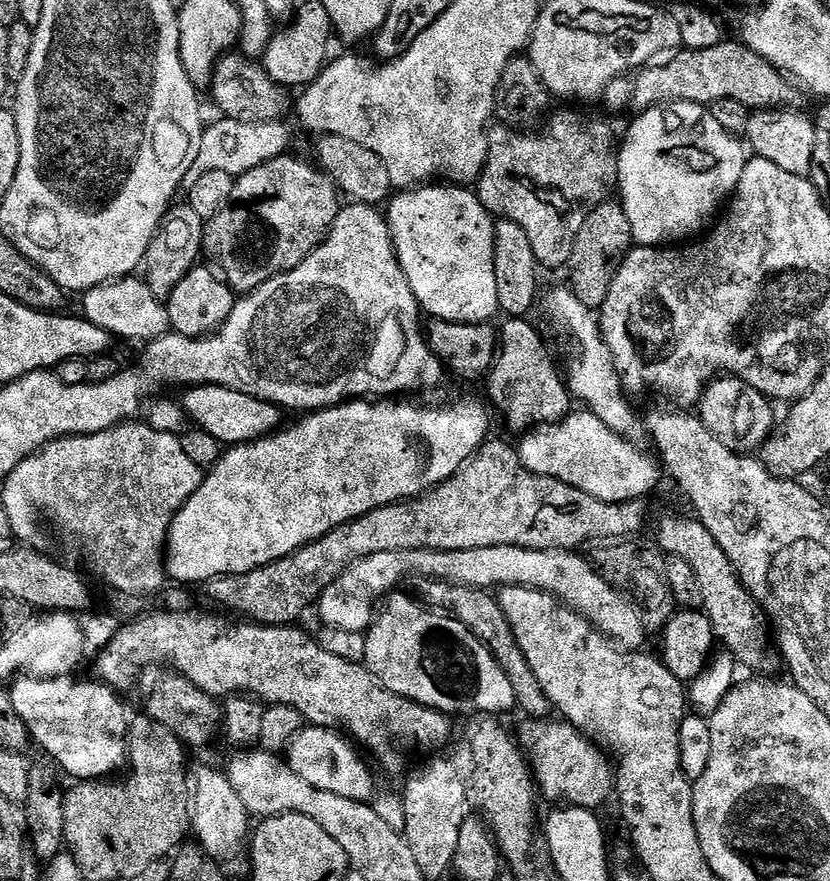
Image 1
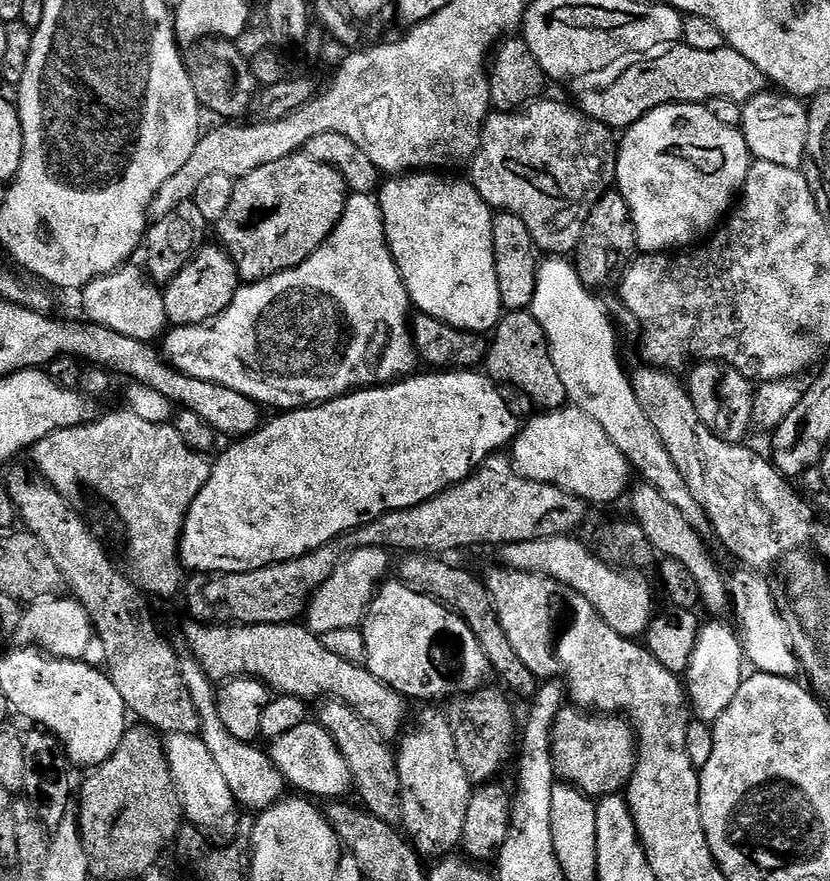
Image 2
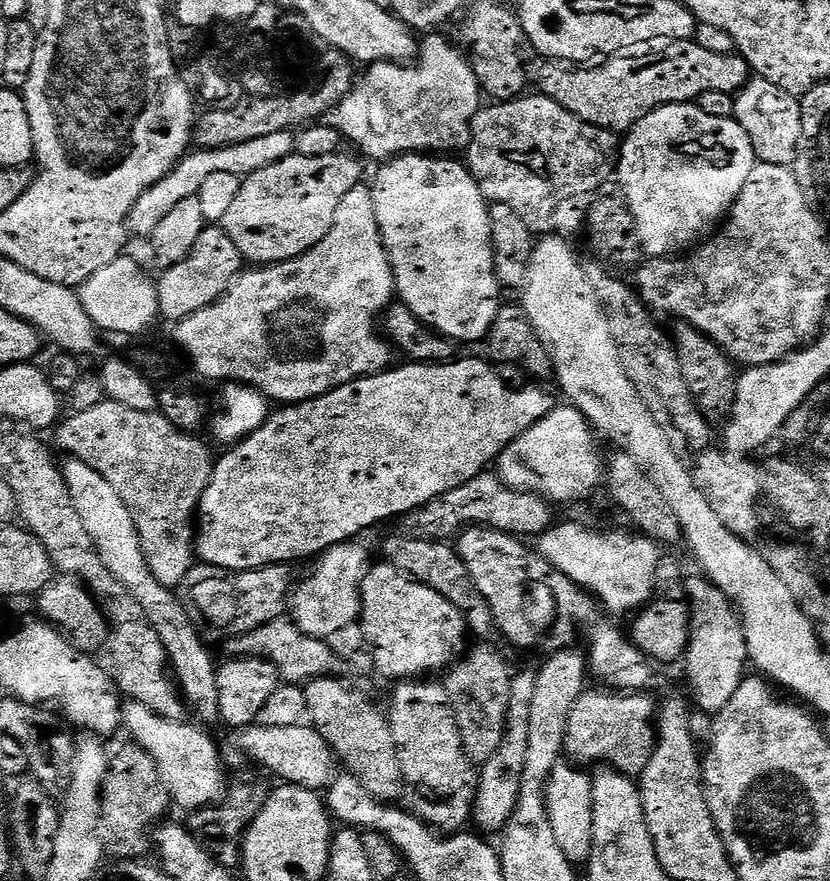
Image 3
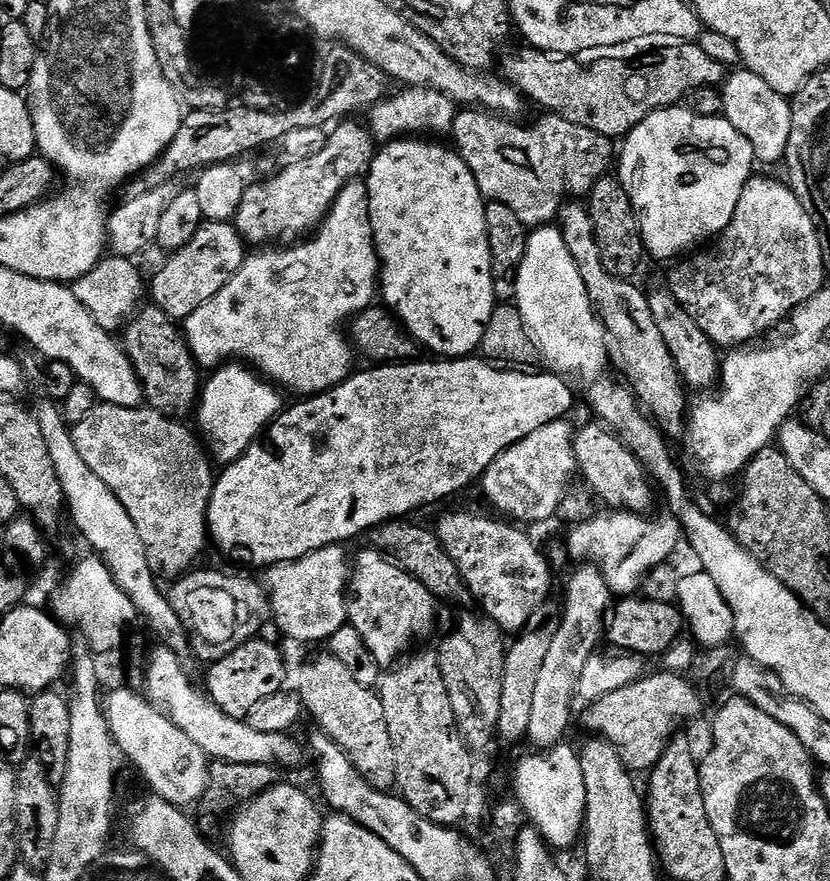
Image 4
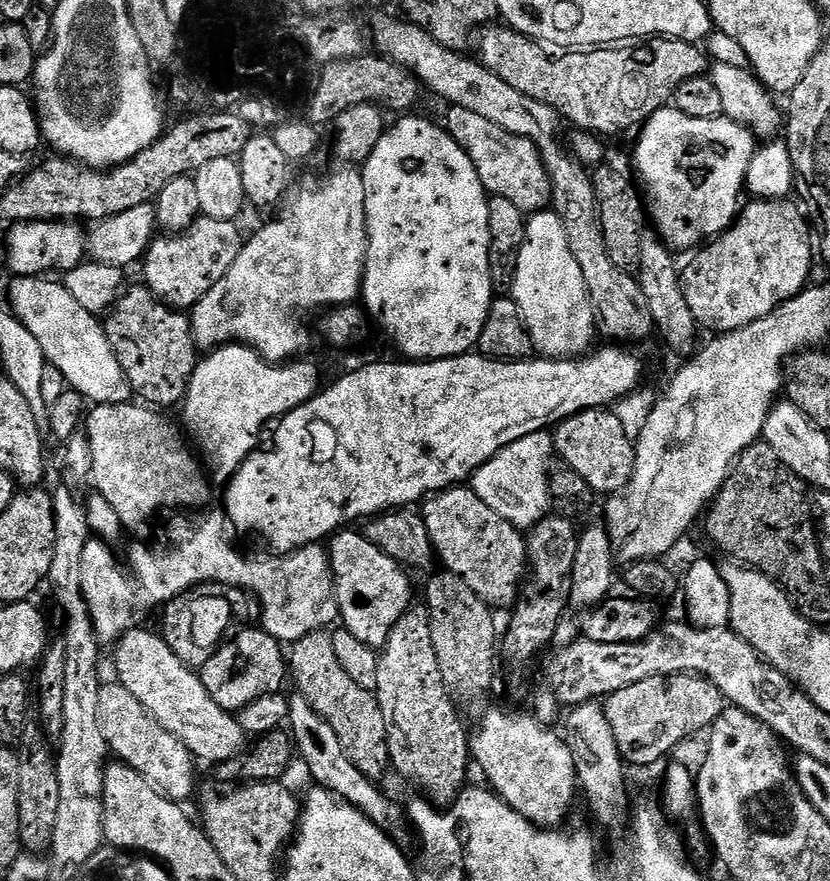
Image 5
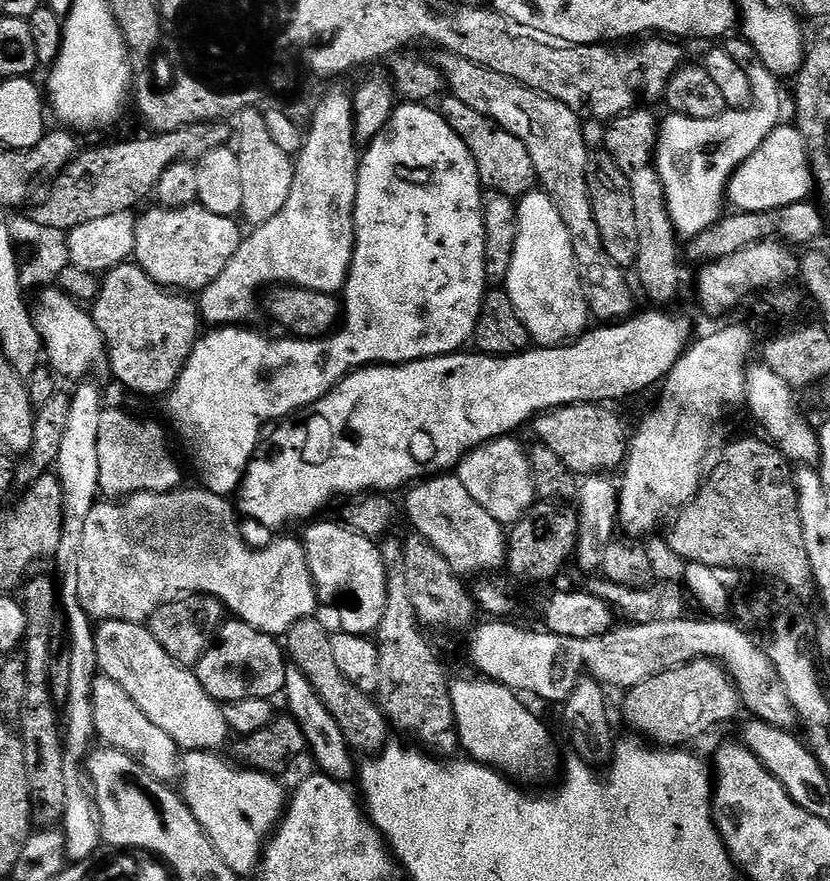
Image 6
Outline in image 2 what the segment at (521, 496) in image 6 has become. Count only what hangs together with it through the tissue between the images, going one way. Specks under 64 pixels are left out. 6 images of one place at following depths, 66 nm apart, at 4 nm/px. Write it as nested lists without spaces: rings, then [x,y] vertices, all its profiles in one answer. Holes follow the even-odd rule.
[[[575,406],[536,415],[540,416],[525,423],[510,445],[512,466],[519,476],[560,488],[592,506],[612,504],[629,491],[634,480],[632,463],[610,442],[598,422]]]

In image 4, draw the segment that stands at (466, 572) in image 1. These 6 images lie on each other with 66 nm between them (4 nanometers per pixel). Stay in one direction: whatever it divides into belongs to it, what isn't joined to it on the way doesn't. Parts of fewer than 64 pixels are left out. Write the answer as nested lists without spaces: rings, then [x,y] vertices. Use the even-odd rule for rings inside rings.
[[[604,510],[595,515],[592,520],[582,521],[575,525],[576,528],[566,539],[568,555],[576,562],[591,562],[600,569],[608,588],[617,597],[628,598],[641,591],[644,579],[654,566],[669,563],[676,552],[676,547],[682,544],[682,529],[680,521],[675,515],[660,516],[657,520],[648,520],[647,515],[623,510]],[[331,544],[322,550],[314,550],[297,560],[285,564],[274,564],[267,569],[266,587],[270,597],[270,616],[280,627],[284,636],[300,644],[327,642],[343,624],[348,623],[348,598],[350,591],[350,556],[343,552],[340,544]]]

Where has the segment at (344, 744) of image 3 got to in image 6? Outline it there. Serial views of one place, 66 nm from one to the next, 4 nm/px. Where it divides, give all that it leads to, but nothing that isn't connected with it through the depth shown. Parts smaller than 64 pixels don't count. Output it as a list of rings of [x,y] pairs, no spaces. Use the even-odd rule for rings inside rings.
[[[316,618],[300,620],[291,628],[286,634],[287,655],[291,663],[307,676],[307,680],[330,710],[330,714],[334,715],[348,747],[359,755],[362,753],[362,756],[377,755],[383,751],[388,742],[390,726],[379,705],[367,693],[351,686],[350,682],[342,676],[342,672],[335,665],[330,632],[327,632],[318,621],[319,619]]]

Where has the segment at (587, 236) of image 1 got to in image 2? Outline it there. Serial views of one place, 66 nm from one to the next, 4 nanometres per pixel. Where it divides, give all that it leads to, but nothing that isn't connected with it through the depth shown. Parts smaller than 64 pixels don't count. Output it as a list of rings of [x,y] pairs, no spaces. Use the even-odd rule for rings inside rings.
[[[609,190],[590,210],[590,218],[582,230],[580,245],[574,253],[574,267],[589,290],[604,288],[608,283],[619,281],[630,258],[637,255],[636,231],[630,214],[630,206],[626,206],[626,198],[622,198],[619,190]]]

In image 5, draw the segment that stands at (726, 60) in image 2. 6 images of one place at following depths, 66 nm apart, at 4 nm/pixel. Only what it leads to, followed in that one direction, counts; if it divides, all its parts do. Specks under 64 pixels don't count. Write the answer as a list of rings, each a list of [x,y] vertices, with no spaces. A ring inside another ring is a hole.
[[[488,26],[481,31],[484,33],[480,36],[480,63],[498,74],[506,86],[514,86],[514,90],[553,108],[573,124],[573,129],[601,138],[639,129],[675,97],[682,82],[703,76],[710,68],[709,57],[685,40],[652,38],[635,46],[563,52],[513,28],[496,27]]]

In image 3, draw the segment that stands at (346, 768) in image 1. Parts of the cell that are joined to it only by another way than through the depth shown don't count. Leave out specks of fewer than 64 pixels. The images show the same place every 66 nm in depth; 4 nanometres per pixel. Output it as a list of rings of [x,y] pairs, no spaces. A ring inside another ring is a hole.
[[[253,725],[239,733],[238,744],[242,751],[256,760],[262,767],[278,776],[278,780],[294,784],[310,791],[323,791],[334,776],[334,755],[321,734],[311,725],[298,727],[262,727]]]

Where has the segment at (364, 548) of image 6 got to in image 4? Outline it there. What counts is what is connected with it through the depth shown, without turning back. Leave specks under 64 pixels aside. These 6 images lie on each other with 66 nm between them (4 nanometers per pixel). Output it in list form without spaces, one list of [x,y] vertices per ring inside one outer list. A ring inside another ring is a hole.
[[[371,546],[365,548],[365,552],[354,556],[354,571],[350,576],[350,591],[347,595],[348,623],[354,626],[354,630],[358,630],[358,634],[362,634],[362,642],[370,646],[370,654],[374,654],[381,666],[392,666],[413,647],[411,644],[415,640],[431,634],[432,627],[436,624],[438,600],[430,590],[426,590],[426,586],[422,586],[422,582],[418,582],[410,573],[402,571],[388,557]]]

